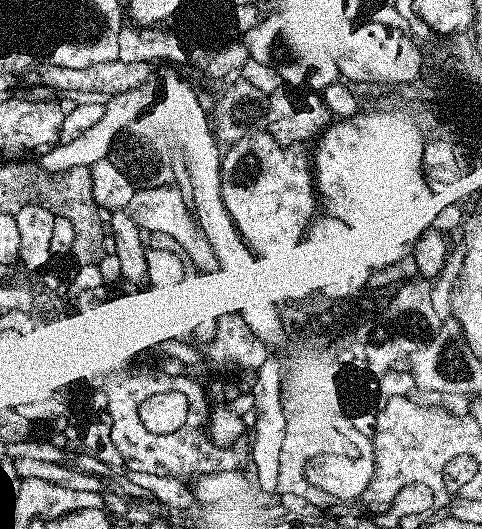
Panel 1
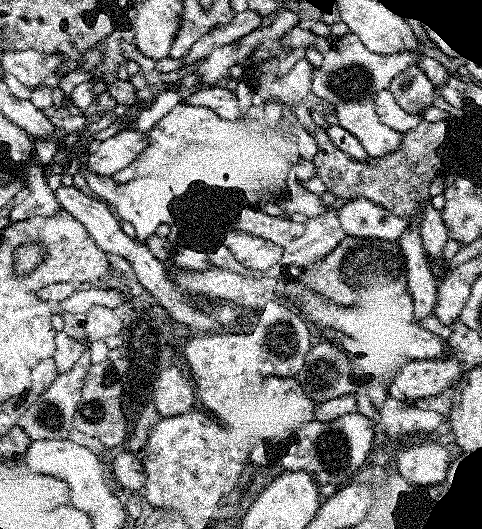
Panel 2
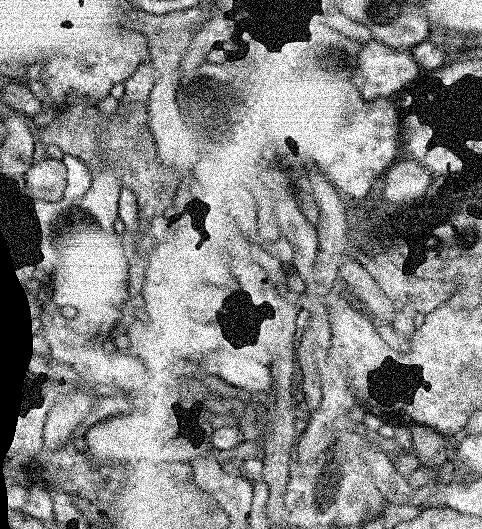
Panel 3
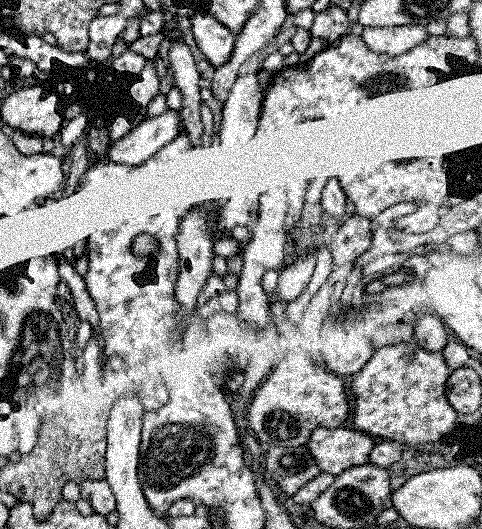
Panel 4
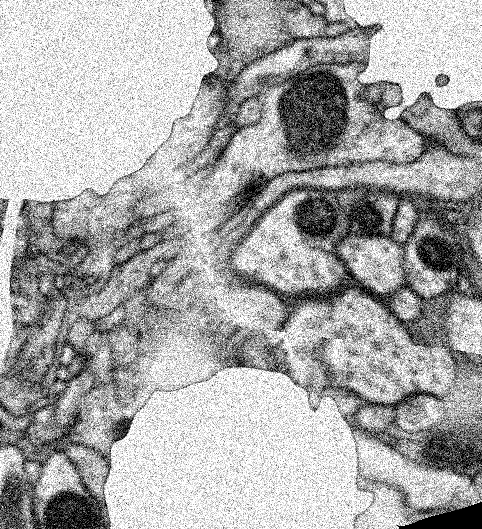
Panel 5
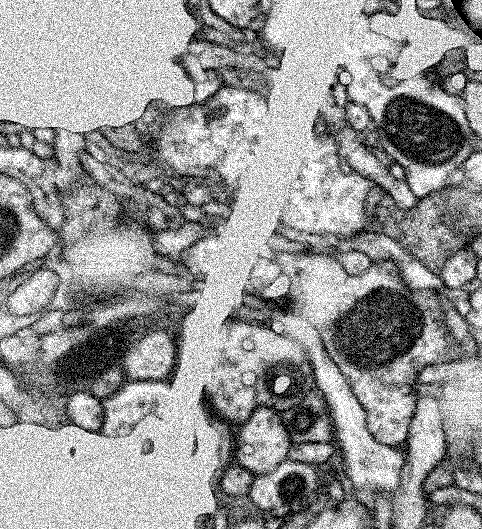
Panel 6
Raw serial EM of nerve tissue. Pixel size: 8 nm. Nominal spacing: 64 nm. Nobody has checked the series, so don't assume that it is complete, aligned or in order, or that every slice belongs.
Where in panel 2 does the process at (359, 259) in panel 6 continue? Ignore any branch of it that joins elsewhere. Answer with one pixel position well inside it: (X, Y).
(322, 234)

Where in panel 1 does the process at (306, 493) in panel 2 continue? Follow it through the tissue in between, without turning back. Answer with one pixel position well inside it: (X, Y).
(362, 50)

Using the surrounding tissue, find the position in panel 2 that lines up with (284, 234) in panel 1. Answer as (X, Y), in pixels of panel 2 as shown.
(202, 360)

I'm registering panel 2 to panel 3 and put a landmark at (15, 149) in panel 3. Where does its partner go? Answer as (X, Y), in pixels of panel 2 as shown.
(456, 86)

